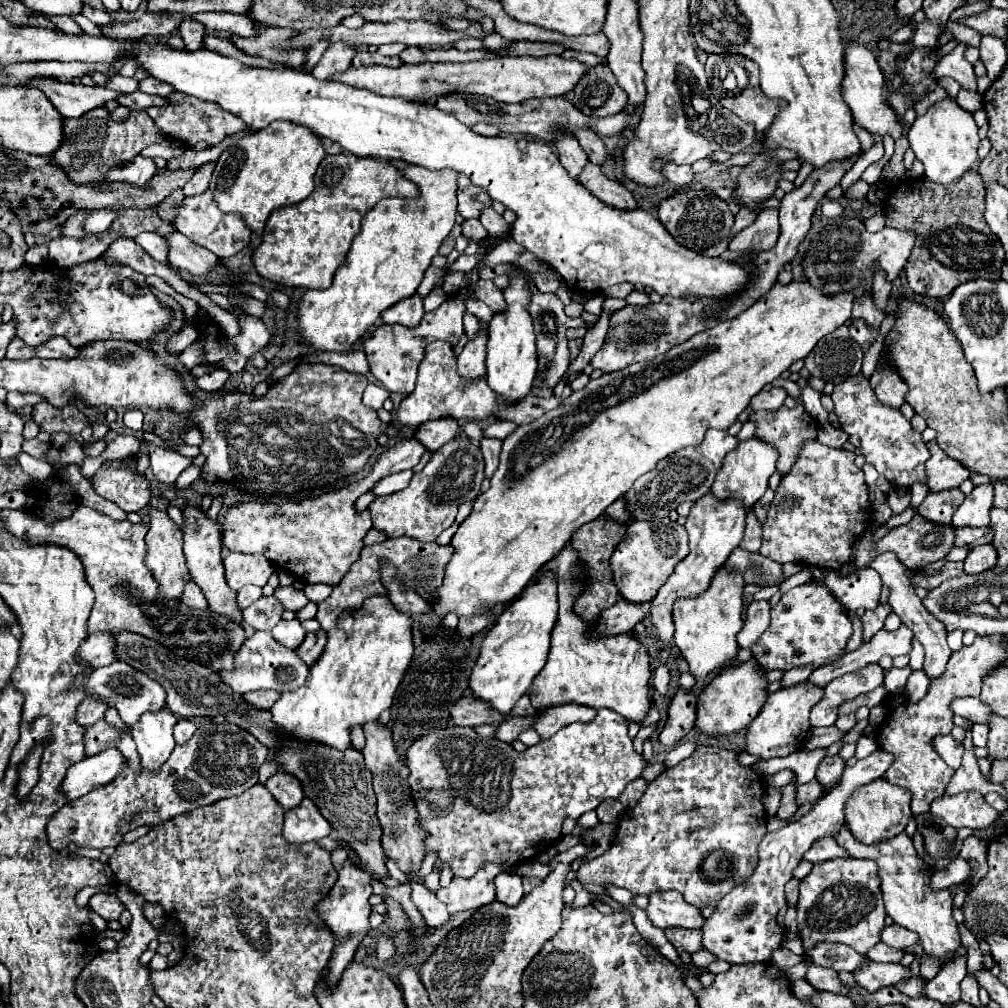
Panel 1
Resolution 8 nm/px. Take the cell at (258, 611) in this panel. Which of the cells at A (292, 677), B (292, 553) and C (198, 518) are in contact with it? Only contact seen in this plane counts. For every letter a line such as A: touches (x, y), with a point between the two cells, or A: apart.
A: touches (260, 630)
B: apart
C: touches (242, 618)

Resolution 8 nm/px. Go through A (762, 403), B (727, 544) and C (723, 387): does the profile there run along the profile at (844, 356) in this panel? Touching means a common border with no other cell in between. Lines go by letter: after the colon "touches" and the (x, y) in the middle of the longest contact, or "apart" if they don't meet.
A: apart
B: apart
C: touches (824, 336)

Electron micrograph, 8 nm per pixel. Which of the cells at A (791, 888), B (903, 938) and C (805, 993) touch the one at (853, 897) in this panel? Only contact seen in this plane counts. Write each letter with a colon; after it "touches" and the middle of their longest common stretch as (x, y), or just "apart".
A: touches (798, 892)
B: touches (881, 932)
C: apart

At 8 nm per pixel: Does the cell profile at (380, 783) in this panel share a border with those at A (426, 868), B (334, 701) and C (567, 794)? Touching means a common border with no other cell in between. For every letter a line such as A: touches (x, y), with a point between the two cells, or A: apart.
A: touches (420, 866)
B: touches (369, 721)
C: touches (414, 807)

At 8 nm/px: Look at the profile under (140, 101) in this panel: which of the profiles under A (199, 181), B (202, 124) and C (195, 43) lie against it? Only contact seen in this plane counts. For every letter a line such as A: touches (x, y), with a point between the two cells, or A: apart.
A: apart
B: touches (159, 106)
C: apart

